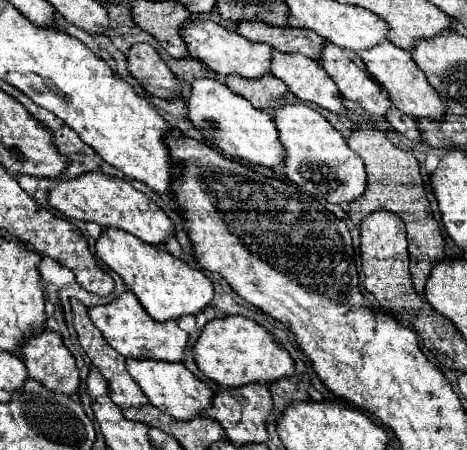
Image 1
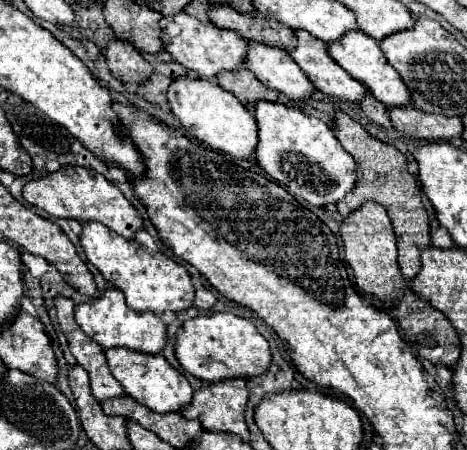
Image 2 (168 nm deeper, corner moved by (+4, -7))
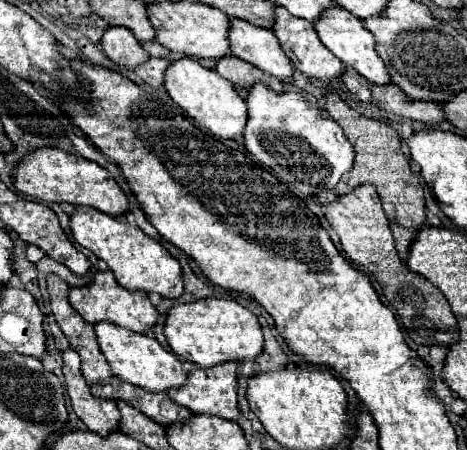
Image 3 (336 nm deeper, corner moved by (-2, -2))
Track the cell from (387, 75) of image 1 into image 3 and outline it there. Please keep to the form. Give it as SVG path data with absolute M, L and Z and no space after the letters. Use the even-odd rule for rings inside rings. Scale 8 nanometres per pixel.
M334 6L332 10L328 10L320 22L314 26L316 32L318 32L318 38L322 40L322 44L336 56L340 58L346 66L354 68L356 72L360 72L366 80L370 80L372 84L378 84L378 86L384 86L384 84L390 84L390 74L386 70L386 64L382 62L382 58L378 58L378 52L376 52L376 40L374 36L362 26L362 20L352 16L350 12L342 10L340 6Z

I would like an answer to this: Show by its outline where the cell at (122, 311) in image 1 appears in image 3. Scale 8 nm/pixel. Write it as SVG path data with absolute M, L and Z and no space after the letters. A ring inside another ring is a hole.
M110 270L96 274L96 278L82 288L72 288L70 290L70 304L74 306L74 310L90 324L98 324L98 322L110 322L116 324L118 328L126 328L132 332L142 332L142 334L150 334L158 322L158 310L152 306L148 294L132 294L128 290L124 290L114 274Z

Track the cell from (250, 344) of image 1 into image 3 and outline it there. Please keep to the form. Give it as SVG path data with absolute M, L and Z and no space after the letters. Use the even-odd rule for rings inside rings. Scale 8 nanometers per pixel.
M206 298L190 304L176 304L168 312L164 334L174 354L188 362L194 362L200 368L218 366L228 360L254 360L258 358L258 354L262 354L264 346L262 326L258 324L258 318L238 302L224 298Z

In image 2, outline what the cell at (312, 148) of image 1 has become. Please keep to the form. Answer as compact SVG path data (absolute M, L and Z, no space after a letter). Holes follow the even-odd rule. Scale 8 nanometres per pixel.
M256 101L254 119L258 125L256 161L268 177L280 183L290 195L324 207L344 199L344 195L352 191L356 183L356 163L322 119L272 101Z

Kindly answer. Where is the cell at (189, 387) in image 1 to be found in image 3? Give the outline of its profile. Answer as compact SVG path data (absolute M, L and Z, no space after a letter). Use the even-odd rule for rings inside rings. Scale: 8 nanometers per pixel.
M110 322L94 326L94 332L102 354L106 356L114 376L118 376L120 380L144 388L148 392L168 392L170 388L180 388L186 384L188 374L184 372L182 362L172 352L166 352L154 336L118 330L118 326L110 326Z

